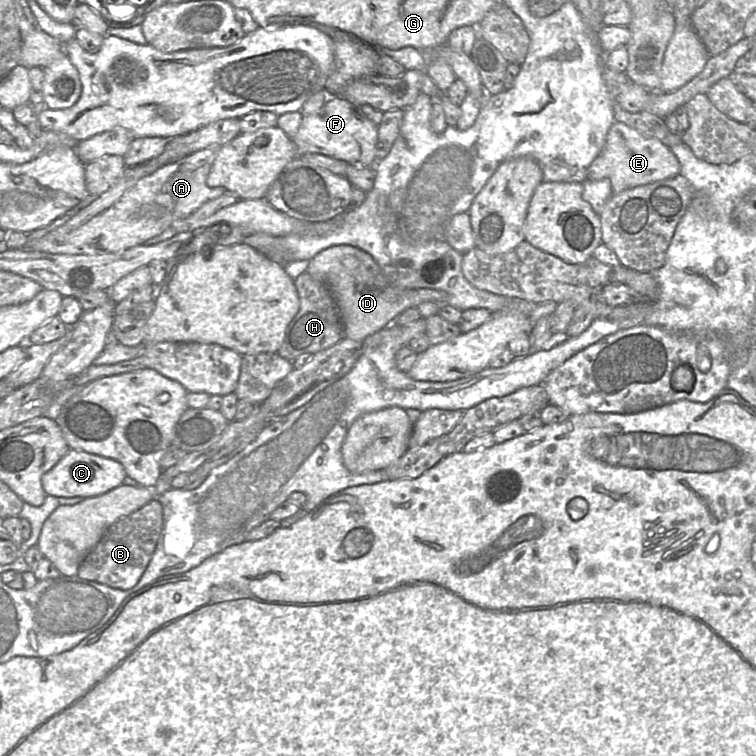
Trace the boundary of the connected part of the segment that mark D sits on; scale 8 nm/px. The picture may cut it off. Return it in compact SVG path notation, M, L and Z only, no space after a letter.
M342 245L323 250L309 261L308 272L328 287L342 315L344 338L354 341L363 341L388 327L403 311L422 303L435 303L439 309L448 306L445 292L395 286L369 254L353 246Z

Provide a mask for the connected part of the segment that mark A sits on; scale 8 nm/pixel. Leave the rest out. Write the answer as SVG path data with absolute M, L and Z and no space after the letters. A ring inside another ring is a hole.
M217 148L201 149L160 167L154 173L141 178L103 213L67 234L53 230L40 239L32 240L29 243L30 249L52 254L79 255L115 253L144 244L171 227L174 222L190 216L208 200L218 198L227 192L223 187L209 187L206 183ZM151 205L162 206L168 212L161 217L145 217L144 210Z

